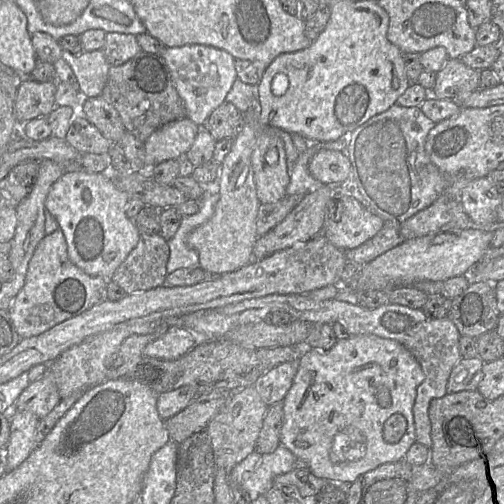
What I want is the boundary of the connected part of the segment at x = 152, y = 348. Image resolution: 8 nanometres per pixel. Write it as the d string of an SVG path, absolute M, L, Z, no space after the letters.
M169 327L166 332L146 345L144 356L161 360L175 360L195 347L198 337L182 327Z

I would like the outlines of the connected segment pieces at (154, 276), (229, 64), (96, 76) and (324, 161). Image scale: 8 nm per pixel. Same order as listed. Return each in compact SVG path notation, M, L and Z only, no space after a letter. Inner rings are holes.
M140 234L135 248L115 270L109 281L123 288L127 294L148 291L164 285L169 259L168 241L161 235Z
M200 44L166 47L161 56L185 104L186 118L202 128L211 113L225 102L227 94L237 80L236 59L224 50Z
M63 50L62 59L71 67L82 98L101 96L110 69L102 50L80 53Z
M320 149L311 157L310 174L322 185L339 186L352 176L352 167L345 152Z

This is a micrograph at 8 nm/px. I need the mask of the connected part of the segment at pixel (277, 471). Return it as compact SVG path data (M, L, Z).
M280 443L272 453L254 451L249 454L229 472L228 480L231 488L242 489L254 500L274 486L276 476L295 469L297 461L300 460Z

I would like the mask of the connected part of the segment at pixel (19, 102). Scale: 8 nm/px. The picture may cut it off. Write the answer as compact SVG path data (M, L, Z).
M27 77L18 79L15 98L15 119L19 124L47 117L55 106L57 81L39 83Z

